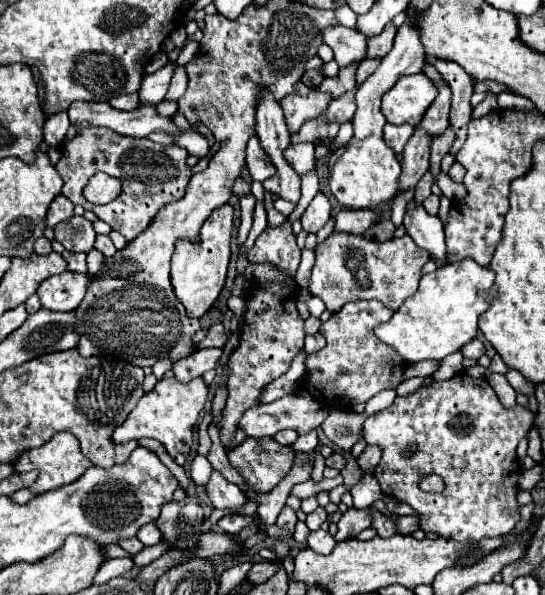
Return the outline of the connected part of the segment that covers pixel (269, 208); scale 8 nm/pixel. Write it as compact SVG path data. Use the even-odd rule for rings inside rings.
M265 190L264 203L267 212L267 221L271 227L277 227L286 220L286 217L284 217L281 213L278 213L278 211L274 209L274 205L271 197L272 197L272 193Z

